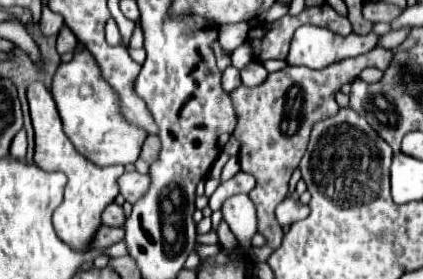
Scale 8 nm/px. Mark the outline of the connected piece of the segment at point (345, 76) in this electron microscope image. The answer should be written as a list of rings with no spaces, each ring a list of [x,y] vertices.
[[[376,47],[366,55],[338,61],[322,71],[288,65],[276,73],[270,73],[262,85],[240,85],[230,93],[238,111],[238,127],[234,131],[234,137],[240,143],[238,161],[244,173],[256,177],[256,187],[248,195],[258,211],[258,231],[268,239],[268,245],[252,249],[252,261],[266,261],[284,237],[282,227],[274,219],[274,209],[288,197],[288,183],[306,151],[312,123],[338,113],[340,107],[334,99],[336,91],[340,91],[342,85],[352,83],[364,67],[378,67],[384,71],[390,61],[392,51]]]

